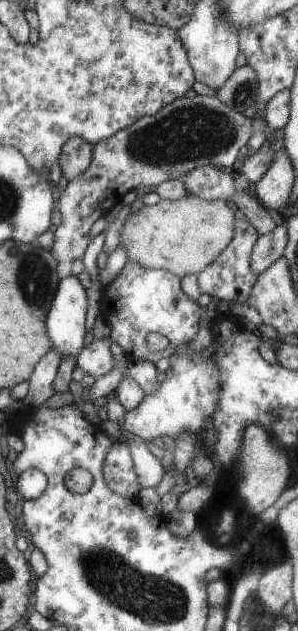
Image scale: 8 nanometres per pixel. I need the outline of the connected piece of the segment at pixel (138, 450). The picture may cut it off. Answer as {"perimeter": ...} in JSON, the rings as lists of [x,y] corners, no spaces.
{"perimeter":[[[129,436],[126,444],[129,446],[137,481],[142,488],[157,488],[166,471],[161,462],[150,451],[150,446],[139,436]]]}

